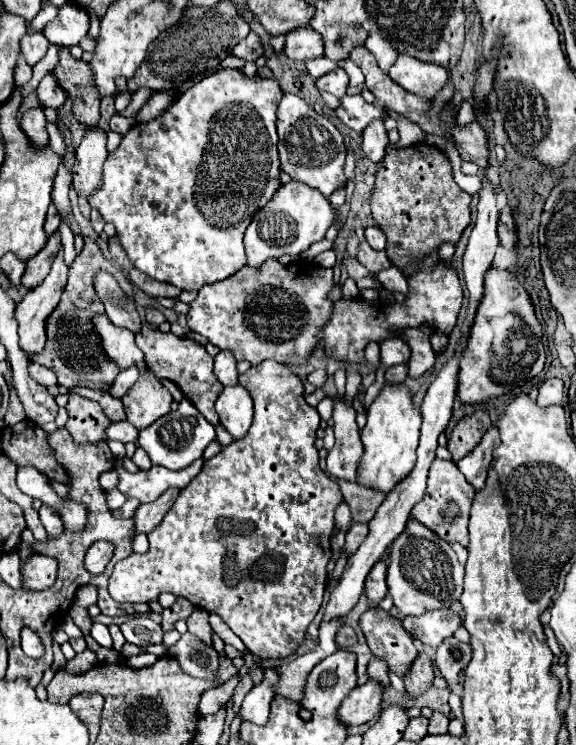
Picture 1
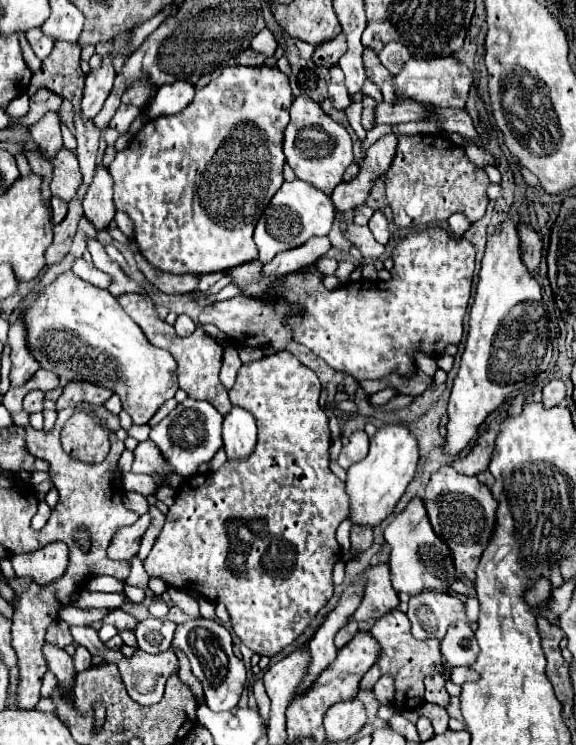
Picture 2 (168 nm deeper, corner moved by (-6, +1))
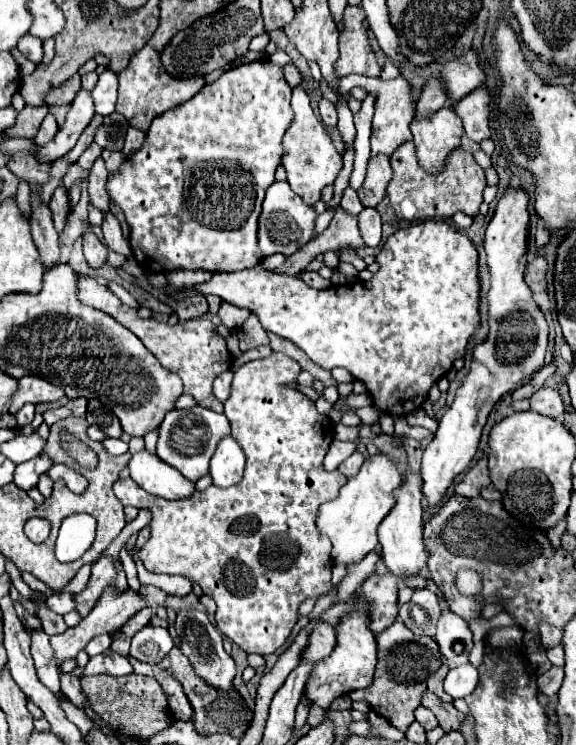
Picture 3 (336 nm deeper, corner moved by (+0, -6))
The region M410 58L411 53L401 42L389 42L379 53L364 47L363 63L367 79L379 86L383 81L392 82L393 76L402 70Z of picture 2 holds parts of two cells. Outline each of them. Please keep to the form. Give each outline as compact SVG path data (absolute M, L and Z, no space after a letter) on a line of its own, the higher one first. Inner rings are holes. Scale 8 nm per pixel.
M389 42L378 53L378 57L382 65L389 70L390 75L396 76L411 58L411 53L401 42Z
M364 47L363 63L367 79L374 82L374 84L380 86L383 81L392 82L393 75L390 75L389 70L382 65L378 53L374 52L372 48Z

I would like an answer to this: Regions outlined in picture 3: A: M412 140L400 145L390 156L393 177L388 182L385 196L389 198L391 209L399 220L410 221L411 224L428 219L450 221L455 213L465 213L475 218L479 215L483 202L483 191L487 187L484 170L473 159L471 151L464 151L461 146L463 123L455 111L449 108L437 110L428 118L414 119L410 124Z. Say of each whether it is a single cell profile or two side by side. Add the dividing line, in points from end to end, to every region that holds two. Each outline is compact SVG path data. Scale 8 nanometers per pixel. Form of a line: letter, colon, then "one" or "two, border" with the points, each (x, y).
A: two, border (412, 139), (418, 161), (427, 172), (437, 172), (442, 167), (444, 159), (459, 146)

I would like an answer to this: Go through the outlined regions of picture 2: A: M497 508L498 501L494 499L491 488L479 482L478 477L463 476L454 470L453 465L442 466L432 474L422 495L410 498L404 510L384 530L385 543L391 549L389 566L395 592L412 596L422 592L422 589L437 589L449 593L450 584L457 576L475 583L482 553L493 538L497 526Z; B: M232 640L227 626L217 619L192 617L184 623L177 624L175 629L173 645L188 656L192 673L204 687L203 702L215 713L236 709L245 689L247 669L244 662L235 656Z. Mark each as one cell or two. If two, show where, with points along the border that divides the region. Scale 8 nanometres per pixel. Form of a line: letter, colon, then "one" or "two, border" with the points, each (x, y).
A: two, border (422, 495), (422, 501), (430, 525), (449, 549), (453, 568), (458, 575)
B: one

